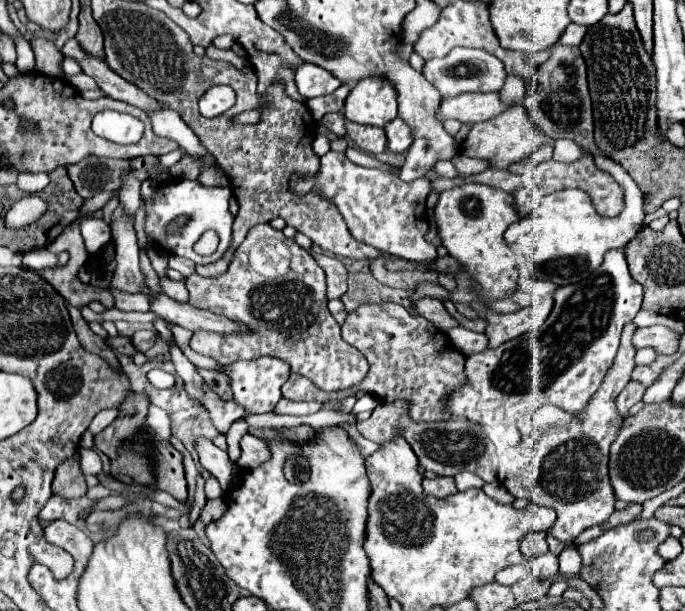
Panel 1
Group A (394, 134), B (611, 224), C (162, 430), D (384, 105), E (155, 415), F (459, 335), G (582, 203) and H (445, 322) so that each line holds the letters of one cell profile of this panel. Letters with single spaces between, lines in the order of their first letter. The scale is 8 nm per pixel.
A
B G
C E
D
F
H

